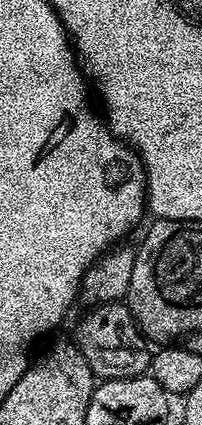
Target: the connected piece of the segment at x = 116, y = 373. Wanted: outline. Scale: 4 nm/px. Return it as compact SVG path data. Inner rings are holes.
M100 302L93 312L84 316L80 324L78 347L86 358L93 377L100 380L121 380L145 375L152 366L153 349L136 324L127 303ZM149 347L149 348L148 348Z

